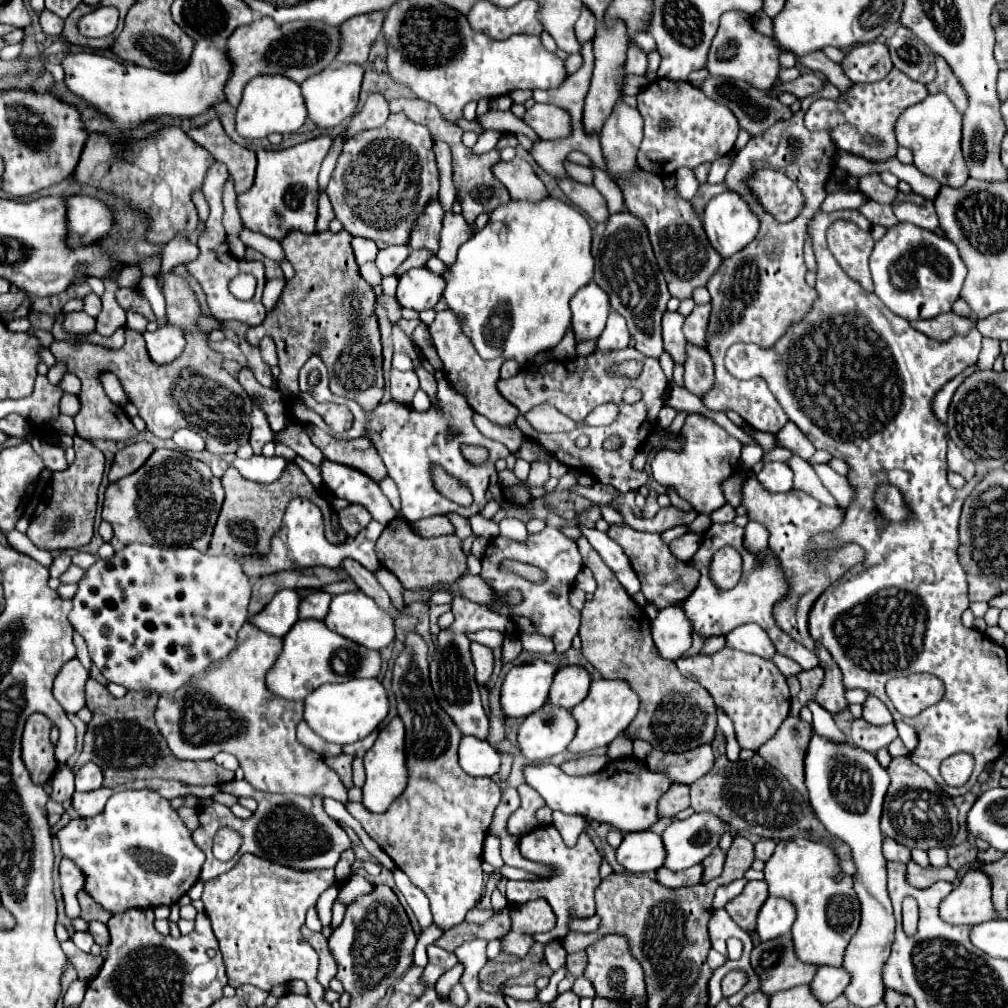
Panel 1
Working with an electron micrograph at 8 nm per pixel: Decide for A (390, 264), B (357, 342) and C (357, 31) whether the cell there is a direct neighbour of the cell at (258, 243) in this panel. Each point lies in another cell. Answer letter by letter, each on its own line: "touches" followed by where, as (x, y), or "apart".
A: apart
B: touches (283, 250)
C: apart

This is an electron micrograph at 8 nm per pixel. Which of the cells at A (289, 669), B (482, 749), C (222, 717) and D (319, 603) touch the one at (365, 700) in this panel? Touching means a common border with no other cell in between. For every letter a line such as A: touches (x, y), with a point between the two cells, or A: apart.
A: touches (339, 682)
B: apart
C: touches (303, 709)
D: apart

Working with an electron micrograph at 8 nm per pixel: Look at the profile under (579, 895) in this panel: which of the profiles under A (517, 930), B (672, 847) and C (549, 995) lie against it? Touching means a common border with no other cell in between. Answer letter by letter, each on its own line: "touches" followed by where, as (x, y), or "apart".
A: touches (551, 910)
B: apart
C: apart

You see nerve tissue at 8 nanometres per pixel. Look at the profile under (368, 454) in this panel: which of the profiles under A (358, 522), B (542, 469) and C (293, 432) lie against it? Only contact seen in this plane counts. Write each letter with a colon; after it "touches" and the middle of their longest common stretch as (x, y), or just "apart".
A: apart
B: apart
C: touches (315, 444)

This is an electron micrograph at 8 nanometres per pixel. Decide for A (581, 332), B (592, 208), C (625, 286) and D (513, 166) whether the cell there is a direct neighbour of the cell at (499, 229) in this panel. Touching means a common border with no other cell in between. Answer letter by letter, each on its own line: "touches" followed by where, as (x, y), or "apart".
A: touches (571, 297)
B: touches (584, 213)
C: touches (593, 268)
D: touches (530, 200)

